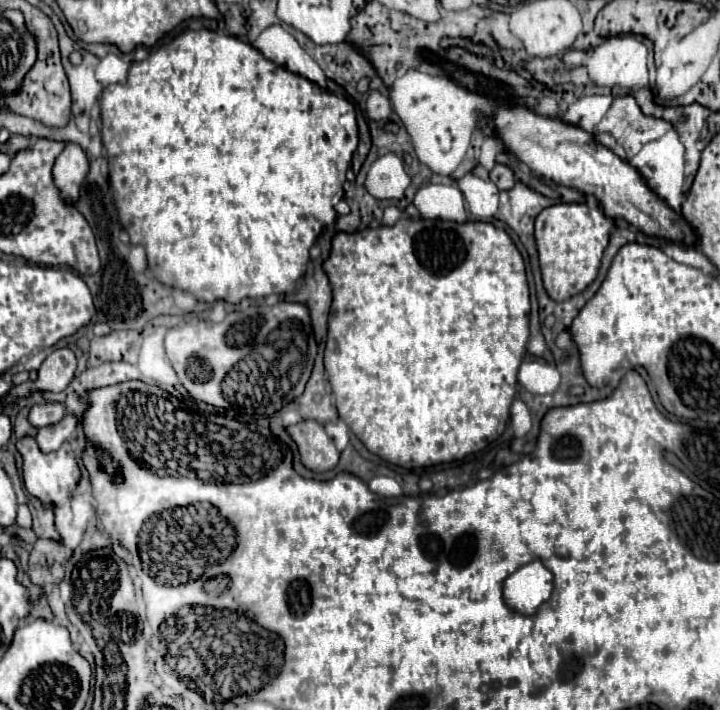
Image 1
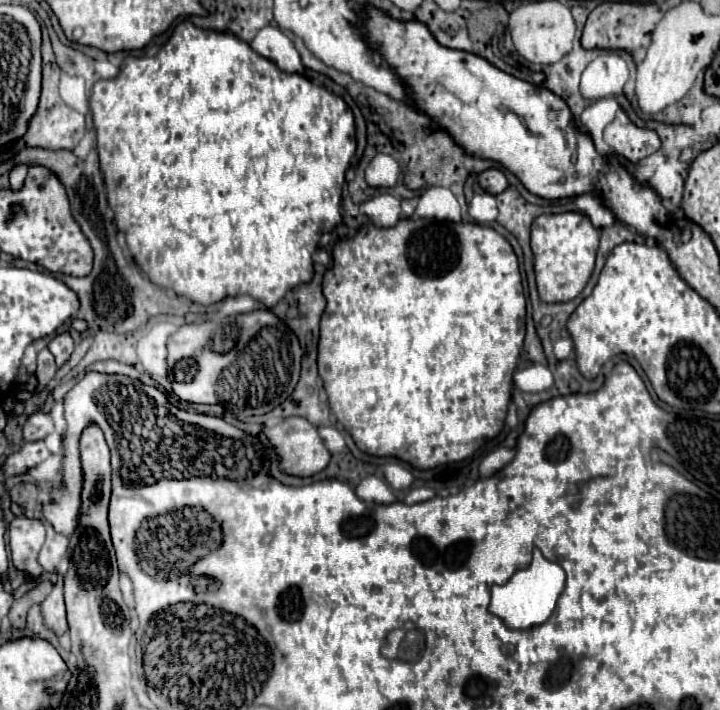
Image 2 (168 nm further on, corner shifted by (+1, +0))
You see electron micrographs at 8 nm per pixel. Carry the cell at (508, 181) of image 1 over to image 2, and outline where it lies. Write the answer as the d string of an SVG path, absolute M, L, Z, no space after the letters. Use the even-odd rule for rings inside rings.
M488 168L488 170L480 172L478 174L478 182L490 194L500 194L500 192L504 192L508 188L506 176L500 170L496 170L496 168Z

